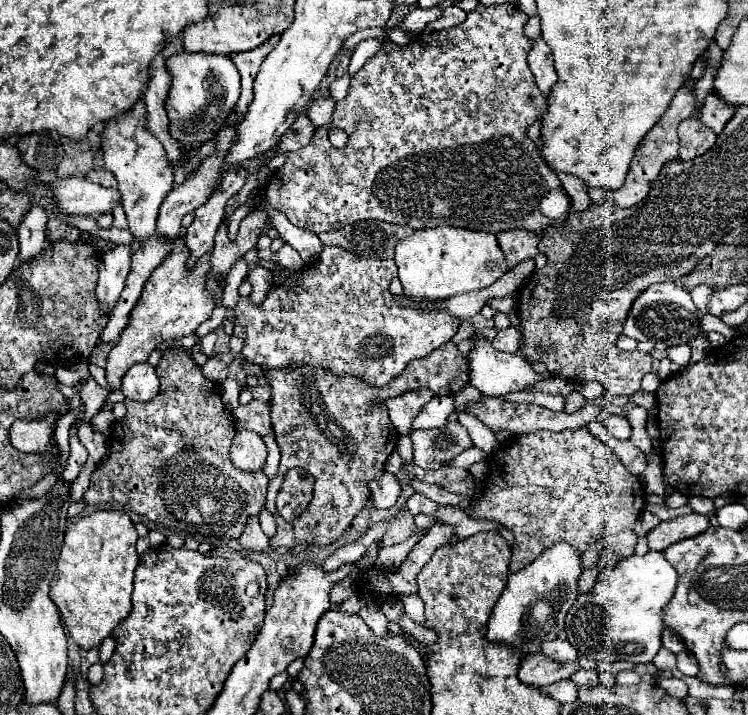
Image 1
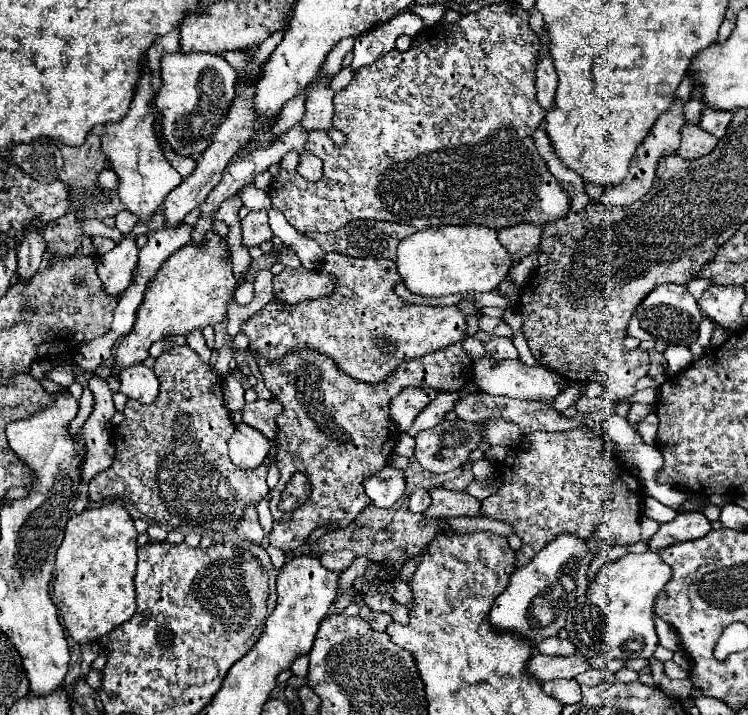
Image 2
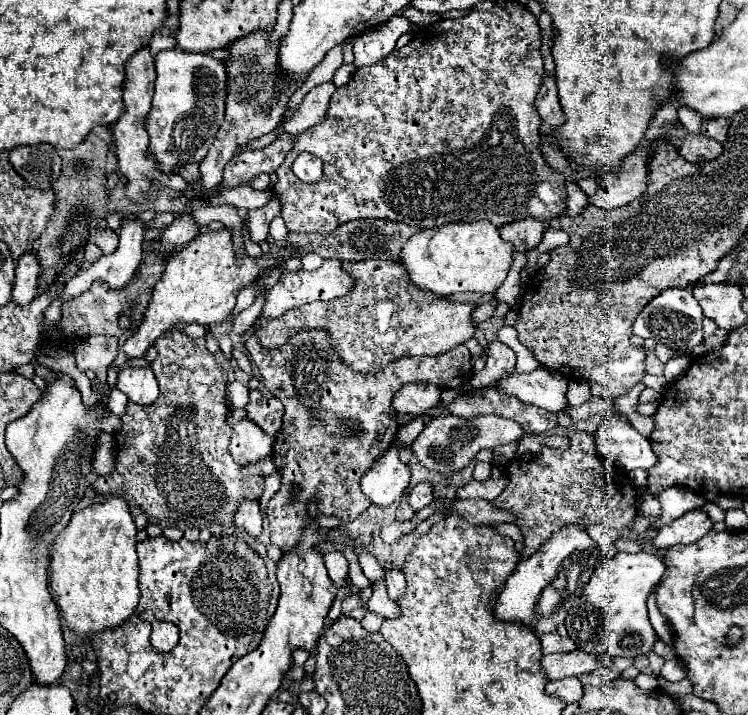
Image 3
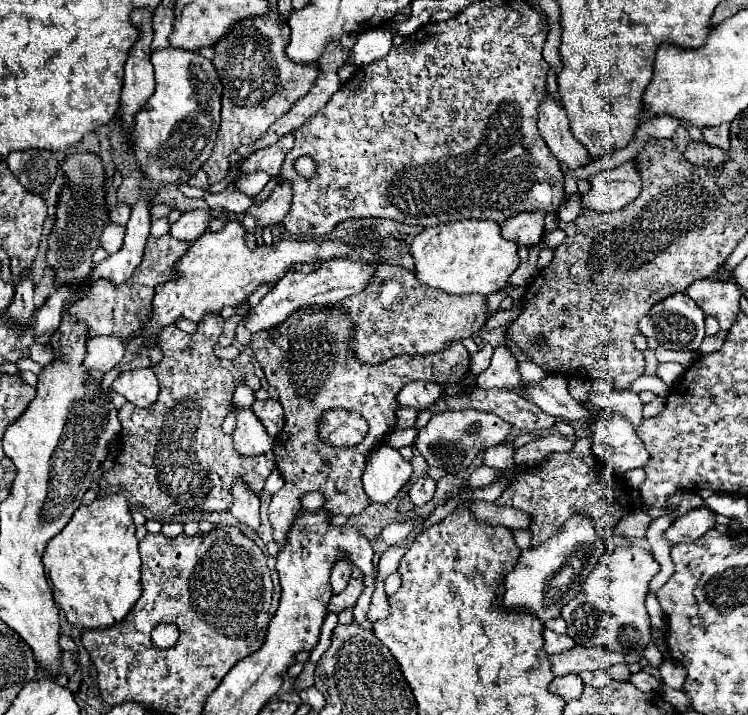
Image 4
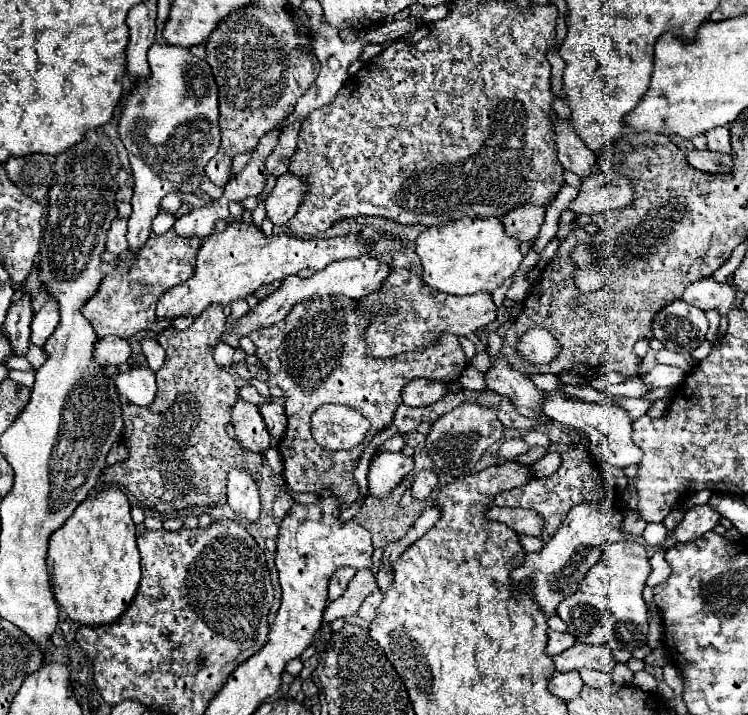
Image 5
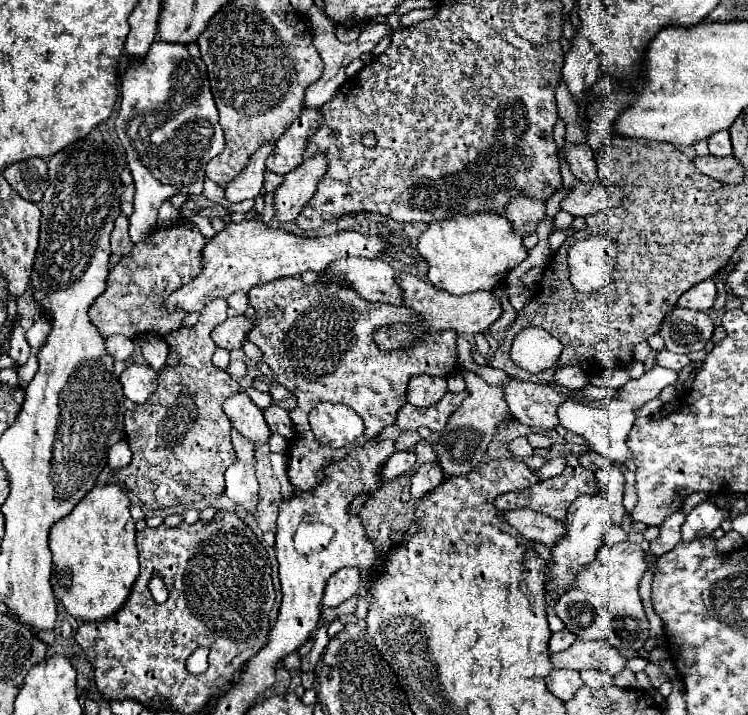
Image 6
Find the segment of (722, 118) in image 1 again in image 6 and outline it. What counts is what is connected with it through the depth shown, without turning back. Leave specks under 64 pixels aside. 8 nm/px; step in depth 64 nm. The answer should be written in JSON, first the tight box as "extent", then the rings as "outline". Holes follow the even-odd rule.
{"extent":[708,132,732,156],"outline":[[[716,132],[716,136],[708,138],[710,154],[712,156],[732,156],[732,144],[730,144],[730,132]]]}

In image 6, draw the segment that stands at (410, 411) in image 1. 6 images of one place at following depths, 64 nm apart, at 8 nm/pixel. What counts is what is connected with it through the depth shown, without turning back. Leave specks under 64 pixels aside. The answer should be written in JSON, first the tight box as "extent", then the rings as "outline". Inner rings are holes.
{"extent":[408,374,446,406],"outline":[[[420,374],[408,384],[408,402],[414,406],[432,406],[446,394],[446,380],[440,376]]]}

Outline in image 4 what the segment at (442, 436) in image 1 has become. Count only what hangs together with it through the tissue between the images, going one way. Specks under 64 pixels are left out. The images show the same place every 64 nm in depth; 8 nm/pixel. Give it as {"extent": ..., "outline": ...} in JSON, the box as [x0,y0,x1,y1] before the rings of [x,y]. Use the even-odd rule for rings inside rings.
{"extent":[414,408,512,474],"outline":[[[466,408],[466,410],[444,412],[444,414],[432,416],[428,426],[418,432],[414,446],[426,458],[426,462],[430,466],[444,468],[450,474],[460,474],[470,468],[470,464],[474,462],[478,452],[502,444],[508,438],[510,430],[512,430],[512,426],[508,422],[500,420],[498,416],[494,416],[490,412]]]}

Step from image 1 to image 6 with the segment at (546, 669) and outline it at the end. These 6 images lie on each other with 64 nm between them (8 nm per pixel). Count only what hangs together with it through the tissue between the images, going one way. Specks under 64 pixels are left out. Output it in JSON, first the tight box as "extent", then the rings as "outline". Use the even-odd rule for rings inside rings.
{"extent":[550,640,626,676],"outline":[[[576,640],[568,650],[560,654],[550,654],[550,662],[554,668],[568,668],[568,670],[594,668],[608,672],[610,676],[616,676],[626,668],[626,658],[614,646],[610,646],[608,640],[594,640],[594,642]]]}

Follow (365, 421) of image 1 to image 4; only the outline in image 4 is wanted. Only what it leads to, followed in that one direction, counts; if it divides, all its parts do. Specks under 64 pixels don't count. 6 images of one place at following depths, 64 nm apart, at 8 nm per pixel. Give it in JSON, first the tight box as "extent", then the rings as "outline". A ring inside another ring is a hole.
{"extent":[252,306,470,544],"outline":[[[340,306],[314,312],[298,308],[286,322],[278,324],[278,328],[252,334],[252,352],[260,362],[268,384],[280,392],[278,400],[286,416],[284,430],[274,442],[276,466],[286,484],[270,502],[270,522],[274,528],[274,542],[278,544],[284,544],[292,520],[298,516],[300,494],[312,490],[322,492],[326,498],[324,506],[332,514],[356,516],[370,504],[370,498],[362,488],[362,472],[370,452],[394,430],[398,410],[396,396],[404,384],[412,380],[436,380],[442,386],[452,386],[470,370],[470,354],[458,340],[436,354],[394,356],[382,364],[368,366],[360,364],[356,358],[352,336],[352,318]],[[272,346],[276,346],[276,352],[272,352]],[[332,408],[356,410],[368,420],[370,430],[358,446],[332,448],[318,440],[318,432],[314,432],[316,422],[322,412]]]}

